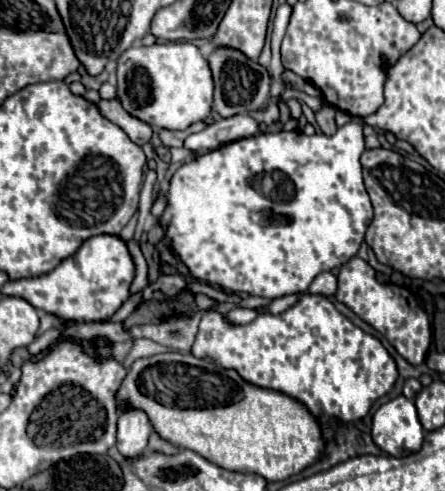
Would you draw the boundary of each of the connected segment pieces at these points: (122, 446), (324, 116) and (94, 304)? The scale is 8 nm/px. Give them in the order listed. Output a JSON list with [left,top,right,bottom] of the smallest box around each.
[[117,408,151,456],[315,98,337,136],[1,236,135,322]]

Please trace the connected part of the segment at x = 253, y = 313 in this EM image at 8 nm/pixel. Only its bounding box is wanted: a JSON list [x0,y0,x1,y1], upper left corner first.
[225,306,261,324]

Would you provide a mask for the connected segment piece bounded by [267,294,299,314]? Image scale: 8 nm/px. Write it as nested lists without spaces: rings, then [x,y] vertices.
[[[291,294],[291,296],[281,296],[281,298],[275,298],[269,306],[267,306],[267,310],[271,312],[271,314],[281,314],[283,310],[287,310],[289,306],[293,306],[295,302],[297,302],[297,294]]]

